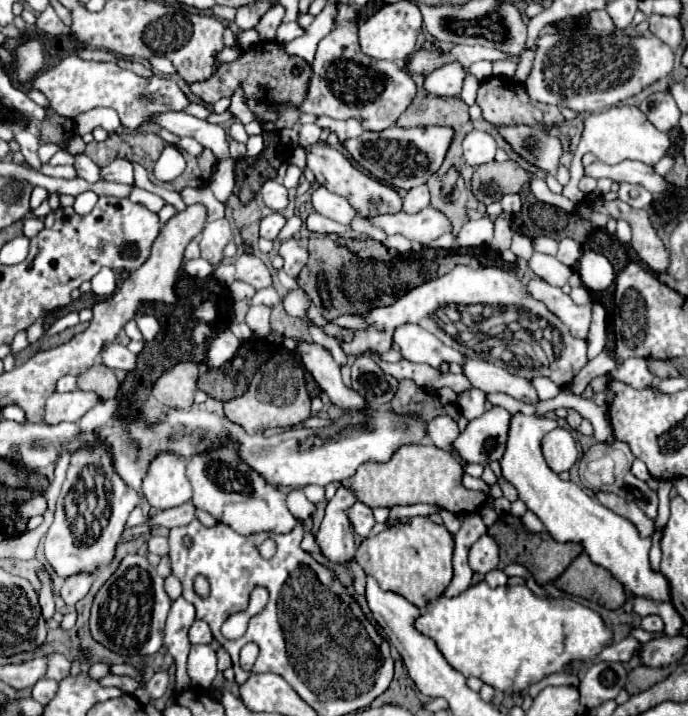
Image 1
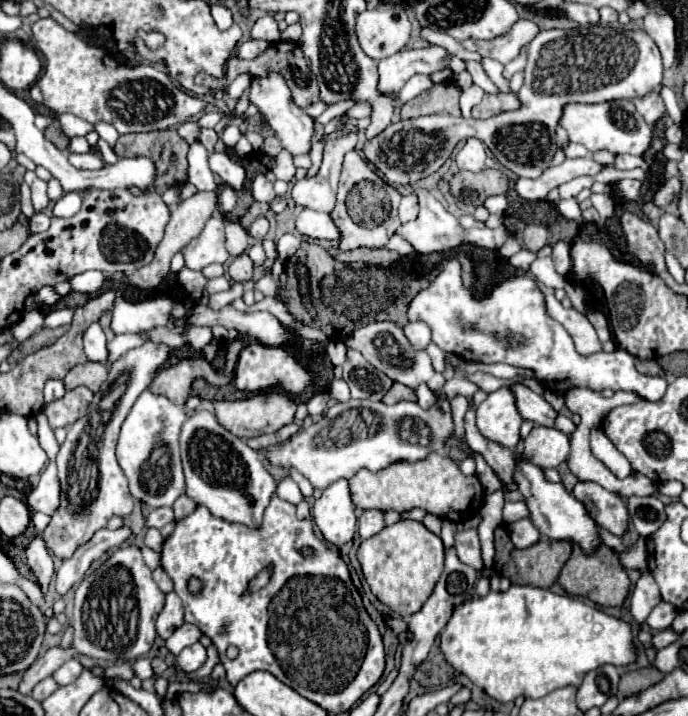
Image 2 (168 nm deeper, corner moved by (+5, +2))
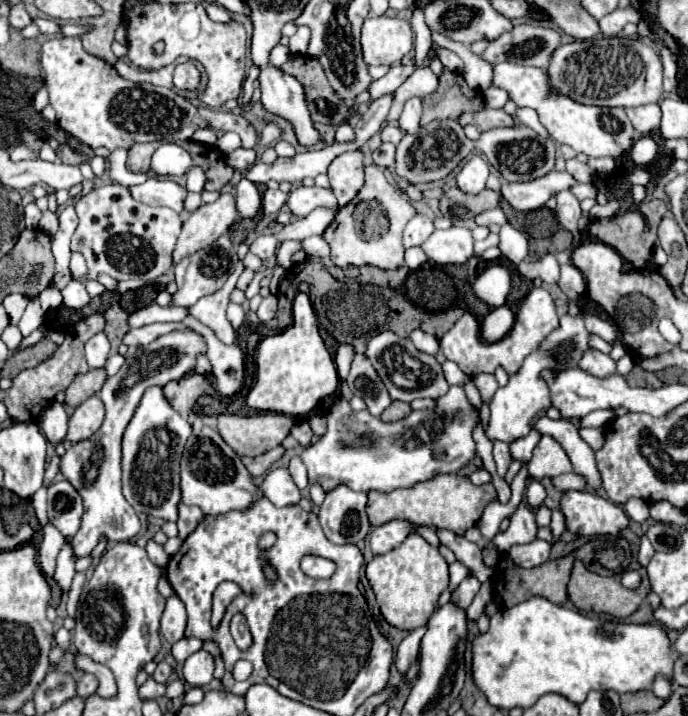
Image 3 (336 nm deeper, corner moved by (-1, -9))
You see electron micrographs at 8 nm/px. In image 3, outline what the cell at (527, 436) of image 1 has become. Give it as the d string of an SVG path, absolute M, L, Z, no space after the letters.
M580 429L580 437L594 449L598 451L604 445L604 429Z

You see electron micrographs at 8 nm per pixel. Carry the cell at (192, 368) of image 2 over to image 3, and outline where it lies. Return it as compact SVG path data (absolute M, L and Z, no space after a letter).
M198 373L186 375L180 381L170 381L168 385L164 385L164 395L182 417L188 417L198 397L204 393L208 393L208 379Z

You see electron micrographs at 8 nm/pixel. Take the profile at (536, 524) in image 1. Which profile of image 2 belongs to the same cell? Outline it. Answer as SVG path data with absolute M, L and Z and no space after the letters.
M522 518L510 524L510 538L516 548L528 548L530 544L536 544L540 540L540 532L532 526L528 518Z

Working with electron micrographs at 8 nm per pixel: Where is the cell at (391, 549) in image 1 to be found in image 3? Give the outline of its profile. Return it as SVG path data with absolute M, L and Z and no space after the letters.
M412 533L396 551L376 555L366 567L366 577L374 589L382 617L392 627L412 631L428 623L438 597L448 587L448 563L438 549L428 545L418 533Z

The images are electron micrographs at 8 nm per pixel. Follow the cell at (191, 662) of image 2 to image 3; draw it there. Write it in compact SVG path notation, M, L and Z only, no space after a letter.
M200 649L194 655L190 655L184 661L184 679L188 685L192 687L204 687L212 681L212 673L214 673L214 659L208 651Z

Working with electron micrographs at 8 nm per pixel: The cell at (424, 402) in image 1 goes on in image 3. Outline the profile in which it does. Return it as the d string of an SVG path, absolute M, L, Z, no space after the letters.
M394 401L382 415L380 415L380 419L382 421L386 421L386 423L392 423L392 421L400 421L400 419L404 419L404 417L408 417L410 415L410 405L408 403L402 403L402 401Z

